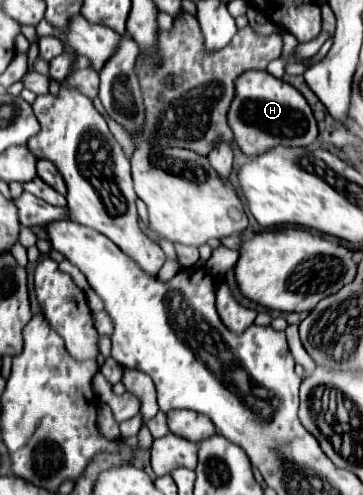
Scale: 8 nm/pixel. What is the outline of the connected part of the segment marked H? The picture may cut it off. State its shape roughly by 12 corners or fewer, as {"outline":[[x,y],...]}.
{"outline":[[268,72],[236,82],[228,122],[246,156],[310,146],[306,98]]}

